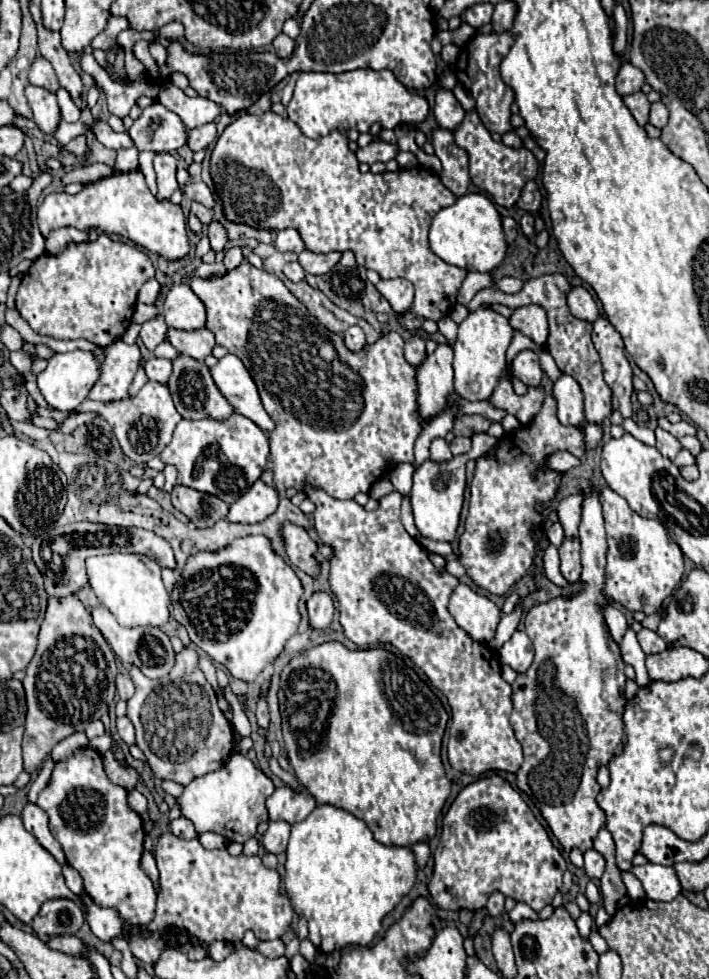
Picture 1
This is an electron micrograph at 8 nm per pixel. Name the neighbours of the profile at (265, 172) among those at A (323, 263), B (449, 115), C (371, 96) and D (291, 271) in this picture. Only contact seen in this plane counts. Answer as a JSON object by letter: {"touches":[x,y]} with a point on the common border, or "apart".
{"A":{"touches":[322,252]},"B":"apart","C":{"touches":[309,137]},"D":"apart"}

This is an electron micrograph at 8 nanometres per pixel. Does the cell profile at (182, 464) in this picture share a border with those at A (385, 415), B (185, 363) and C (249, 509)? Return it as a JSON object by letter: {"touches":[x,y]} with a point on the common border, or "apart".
{"A":{"touches":[269,449]},"B":{"touches":[207,417]},"C":{"touches":[244,493]}}

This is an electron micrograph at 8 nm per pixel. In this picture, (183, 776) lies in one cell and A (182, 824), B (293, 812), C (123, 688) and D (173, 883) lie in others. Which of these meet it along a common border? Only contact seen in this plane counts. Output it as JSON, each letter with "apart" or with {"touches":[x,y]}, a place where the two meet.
{"A":"apart","B":"apart","C":{"touches":[132,683]},"D":"apart"}

